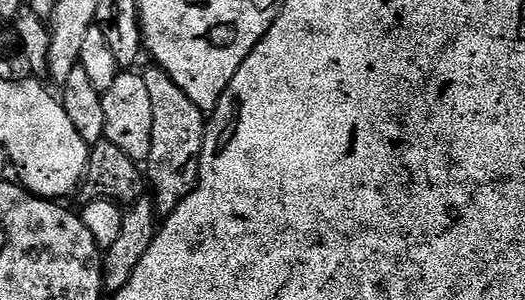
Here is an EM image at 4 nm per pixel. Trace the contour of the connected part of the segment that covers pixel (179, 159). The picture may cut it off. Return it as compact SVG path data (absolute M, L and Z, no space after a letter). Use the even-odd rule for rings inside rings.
M149 64L143 70L143 77L147 92L151 92L153 117L147 182L151 187L158 215L168 216L174 214L181 201L197 187L197 177L201 175L201 153L205 143L207 114L193 103L191 96L187 96L183 88L179 88L179 84L175 84L175 80L171 80L171 76L167 76L161 66Z

